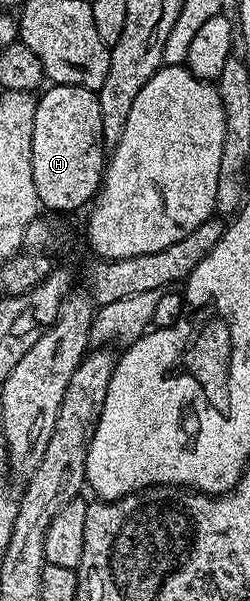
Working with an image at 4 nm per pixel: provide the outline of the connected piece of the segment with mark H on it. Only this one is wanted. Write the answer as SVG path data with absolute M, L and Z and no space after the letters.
M53 85L48 89L50 91L40 92L35 109L35 133L31 133L31 173L35 177L35 193L38 204L46 212L77 211L84 203L85 206L92 204L101 190L107 166L99 94L82 87Z

